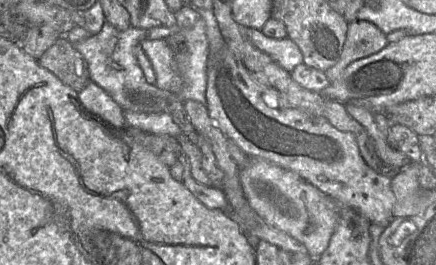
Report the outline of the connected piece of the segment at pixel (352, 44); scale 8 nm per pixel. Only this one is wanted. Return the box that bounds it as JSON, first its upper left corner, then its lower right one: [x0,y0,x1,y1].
[325,20,388,82]

